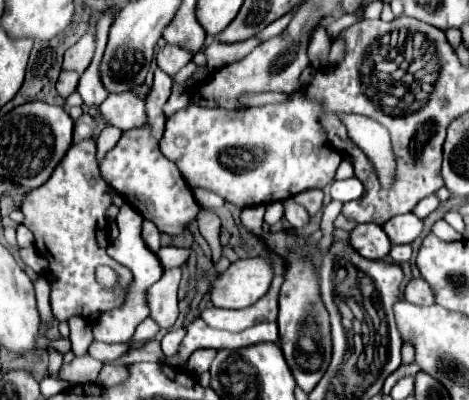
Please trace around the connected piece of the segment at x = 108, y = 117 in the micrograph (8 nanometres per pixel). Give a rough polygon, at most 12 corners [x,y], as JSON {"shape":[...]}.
{"shape":[[108,95],[100,119],[128,131],[144,125],[144,101]]}

